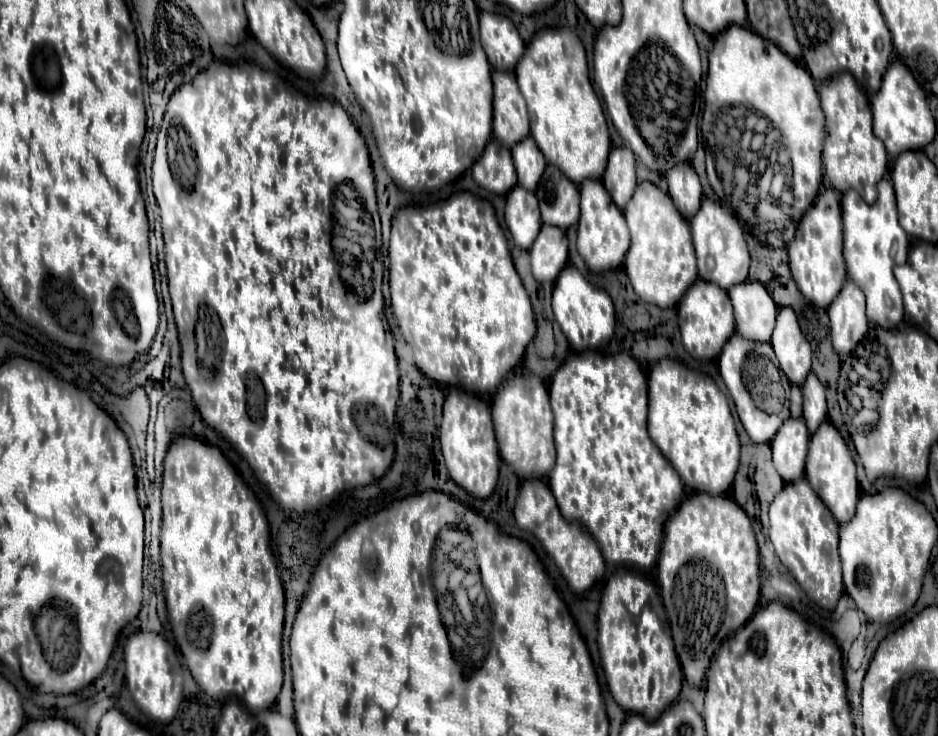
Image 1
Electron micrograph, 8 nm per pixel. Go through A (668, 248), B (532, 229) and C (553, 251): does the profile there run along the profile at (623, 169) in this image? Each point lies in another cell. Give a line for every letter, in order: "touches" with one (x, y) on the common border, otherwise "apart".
A: touches (631, 197)
B: apart
C: apart

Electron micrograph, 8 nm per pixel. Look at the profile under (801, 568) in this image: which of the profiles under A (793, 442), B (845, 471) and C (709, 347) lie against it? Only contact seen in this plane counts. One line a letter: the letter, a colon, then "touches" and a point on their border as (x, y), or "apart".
A: touches (793, 481)
B: touches (821, 499)
C: apart

